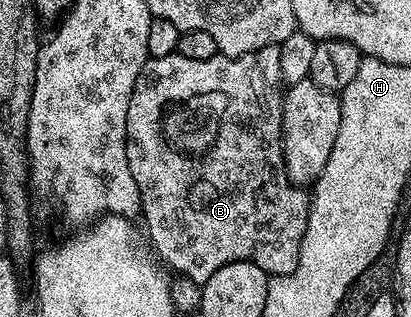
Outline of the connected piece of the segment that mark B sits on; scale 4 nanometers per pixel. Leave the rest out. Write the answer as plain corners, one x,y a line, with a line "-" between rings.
268,45
267,48
256,50
253,53
245,53
243,57
227,57
218,54
211,60
192,60
175,53
171,56
150,58
145,62
144,68
140,70
140,74
136,78
127,110
125,147
127,148
128,167
139,188
141,216
149,225
148,241
149,238
153,241
153,246
157,249
158,254
156,257
170,271
173,269
174,275
204,284
211,276
215,276
215,272
219,268
232,262
253,262
270,276
295,272
295,264
299,264
299,248
303,244
303,236
307,232
311,198
306,189
294,185
286,175
285,157
282,152
284,93
280,89
271,91
274,82
276,84
279,78
276,71
280,51
280,46

